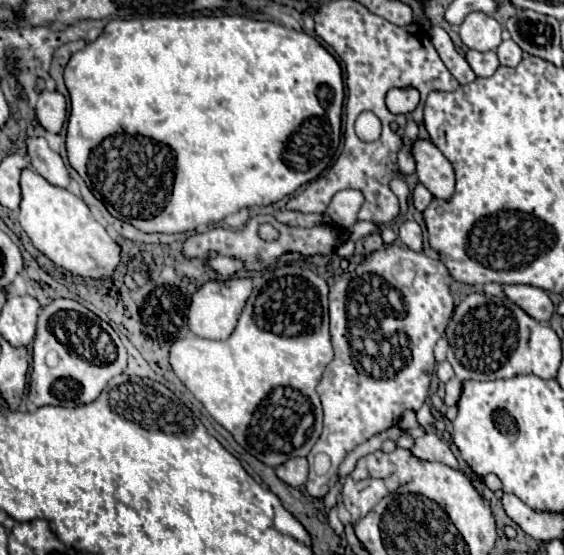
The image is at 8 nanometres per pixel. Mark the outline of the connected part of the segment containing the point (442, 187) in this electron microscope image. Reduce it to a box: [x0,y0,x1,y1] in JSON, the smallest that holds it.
[412,140,456,198]

